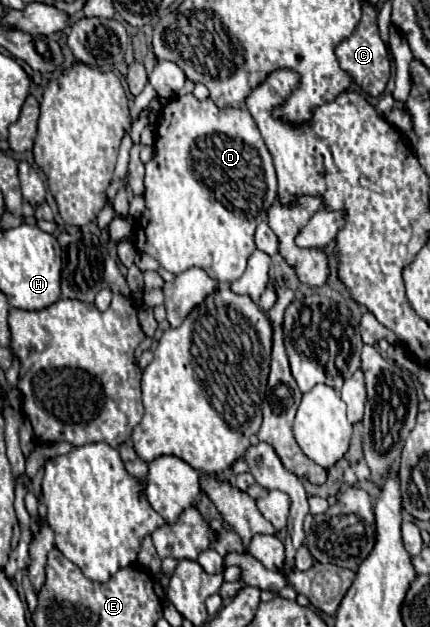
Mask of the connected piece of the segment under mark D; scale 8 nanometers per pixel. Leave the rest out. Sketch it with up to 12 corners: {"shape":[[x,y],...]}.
{"shape":[[162,107],[142,253],[236,281],[276,201],[250,111]]}

